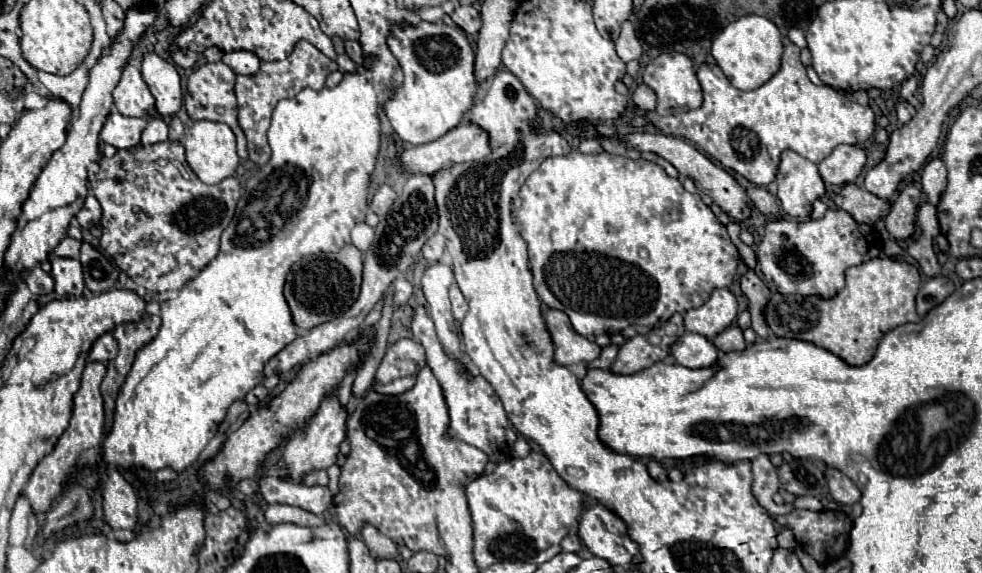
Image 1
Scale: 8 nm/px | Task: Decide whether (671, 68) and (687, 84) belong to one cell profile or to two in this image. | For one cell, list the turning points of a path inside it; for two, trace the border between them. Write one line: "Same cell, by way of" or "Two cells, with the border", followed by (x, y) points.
Same cell, by way of (688, 83)

